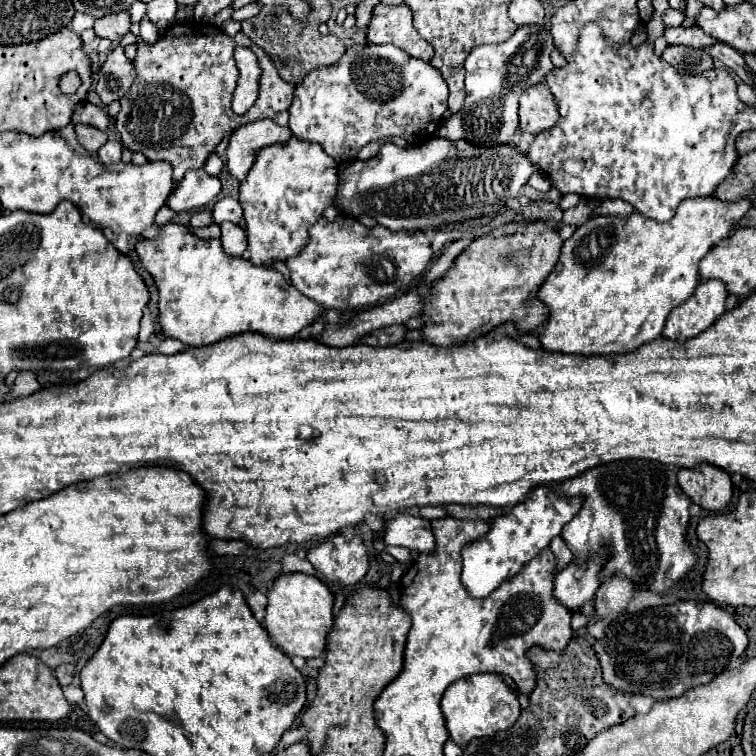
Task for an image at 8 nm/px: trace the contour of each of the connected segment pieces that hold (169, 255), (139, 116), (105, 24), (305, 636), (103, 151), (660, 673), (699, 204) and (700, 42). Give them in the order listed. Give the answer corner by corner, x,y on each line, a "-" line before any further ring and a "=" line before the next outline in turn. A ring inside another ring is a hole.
168,222
162,234
154,240
138,242
136,254
156,280
160,292
158,322
170,338
190,346
208,346
244,332
286,340
314,324
324,312
320,304
300,296
276,268
254,266
244,258
228,256
220,240
196,238
186,226
174,222
=
184,22
168,28
154,44
146,44
140,36
136,40
136,80
120,102
122,108
116,116
116,130
120,130
122,144
130,152
142,152
150,162
170,162
176,182
186,170
202,168
224,136
248,122
274,118
292,104
294,86
278,76
272,58
242,32
226,36
218,26
-
236,46
248,46
258,56
262,68
260,98
242,116
232,110
232,94
238,82
238,68
234,62
=
118,12
116,16
104,16
96,20
94,32
98,38
108,38
110,42
118,42
130,30
130,14
=
282,574
276,578
272,590
268,592
268,608
264,618
264,628
270,634
270,640
280,646
288,656
316,658
326,650
326,636
334,626
332,618
334,596
330,588
310,574
=
108,140
100,150
98,150
98,158
102,164
116,164
120,162
120,156
122,156
122,144
120,142
114,142
114,140
=
678,600
674,604
646,608
640,612
622,612
612,622
606,622
604,638
598,638
596,644
592,644
592,650
598,656
602,678
608,686
626,694
642,694
654,700
666,700
682,696
692,686
710,682
730,664
732,658
742,656
746,646
746,632
728,612
724,612
724,608
702,600
=
704,198
684,200
670,222
654,222
638,216
638,212
632,212
626,218
594,216
586,220
562,244
554,272
544,280
536,294
536,298
548,308
548,324
538,336
542,348
546,352
608,356
632,352
642,344
656,340
662,334
670,310
688,300
698,286
698,262
716,242
730,234
738,216
748,212
748,208
752,208
752,202
746,200
722,202
716,198
=
676,26
676,28
666,28
664,38
668,44
684,44
684,46
694,46
694,48
704,48
712,46
718,40
700,30
698,26

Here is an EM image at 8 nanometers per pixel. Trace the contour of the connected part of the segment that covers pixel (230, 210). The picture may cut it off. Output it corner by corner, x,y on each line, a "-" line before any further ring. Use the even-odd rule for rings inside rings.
222,198
214,206
214,216
216,216
216,224
222,224
226,220
238,224
242,222
242,206
234,198

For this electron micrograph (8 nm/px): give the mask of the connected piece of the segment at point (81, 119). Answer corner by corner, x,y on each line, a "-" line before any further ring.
80,102
74,108
72,124
88,124
88,126
94,126
98,130
108,130
110,120
108,120
108,114
102,108
98,108
90,102

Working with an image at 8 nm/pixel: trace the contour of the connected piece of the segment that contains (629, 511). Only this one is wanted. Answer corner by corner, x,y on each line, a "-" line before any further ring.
622,460
596,466
554,488
562,494
584,496
580,512
562,530
562,538
574,552
574,558
582,564
604,544
612,546
612,558
602,578
624,572
638,586
642,584
640,588
662,594
694,568
696,554
686,544
692,500
684,492
676,492
676,468
648,460

